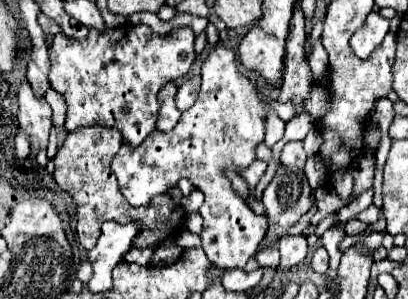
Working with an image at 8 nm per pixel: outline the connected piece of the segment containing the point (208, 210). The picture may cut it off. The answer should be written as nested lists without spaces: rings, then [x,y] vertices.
[[[216,47],[214,51],[210,51],[208,59],[202,65],[202,87],[200,87],[200,95],[194,103],[192,109],[184,111],[184,117],[180,117],[178,125],[172,131],[154,131],[152,135],[148,135],[148,139],[132,149],[126,143],[122,145],[120,153],[116,155],[116,177],[118,177],[118,187],[122,191],[122,195],[126,197],[126,201],[132,207],[142,207],[142,205],[150,205],[150,199],[156,195],[164,195],[170,193],[172,187],[176,187],[178,179],[186,177],[192,181],[192,185],[196,189],[200,189],[204,193],[204,203],[200,207],[200,215],[202,215],[202,249],[206,251],[208,259],[218,265],[220,269],[242,269],[246,265],[246,261],[250,257],[256,255],[256,249],[260,245],[260,241],[264,239],[264,231],[268,231],[268,221],[264,217],[256,217],[246,203],[236,195],[236,191],[230,187],[230,181],[222,175],[224,169],[234,169],[240,171],[244,167],[248,167],[254,159],[256,159],[256,147],[260,141],[264,141],[264,119],[262,115],[271,109],[276,109],[279,116],[284,121],[291,120],[295,114],[295,106],[292,103],[264,103],[260,101],[252,81],[248,81],[236,67],[236,59],[232,55],[230,49],[226,47]]]

